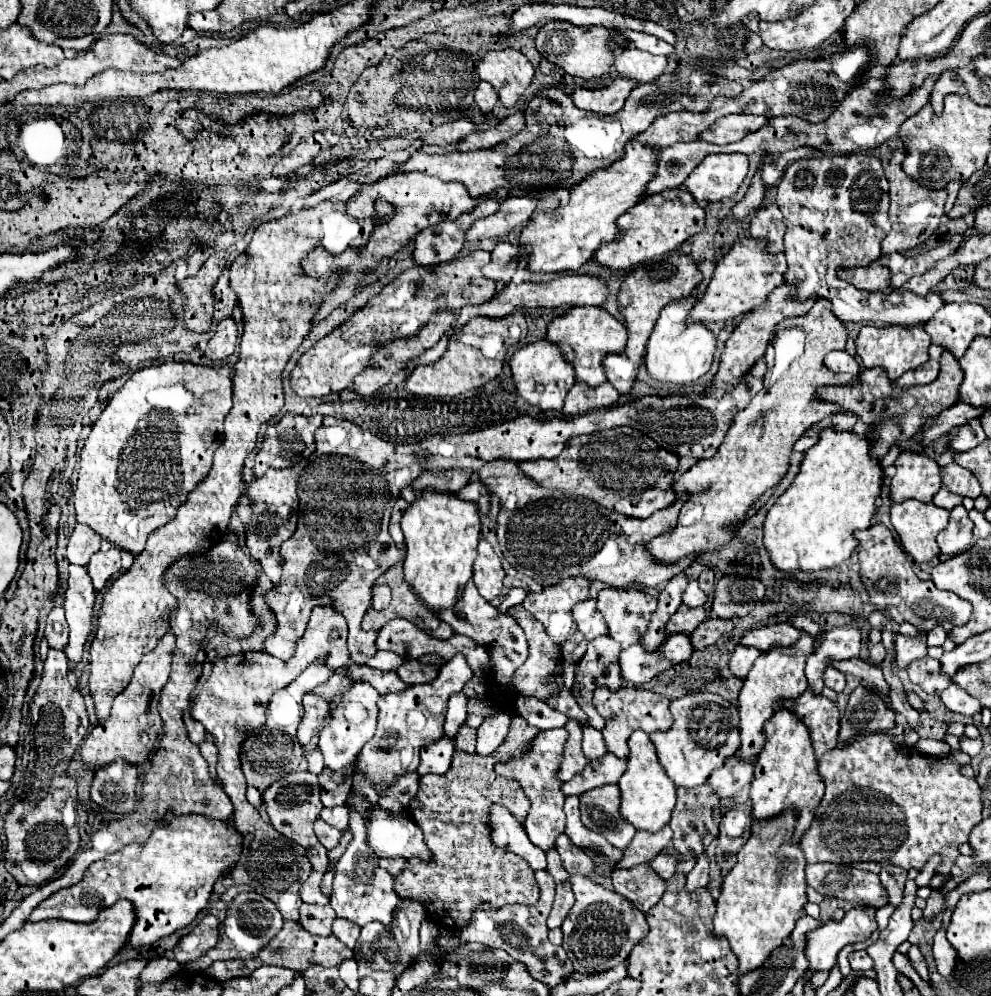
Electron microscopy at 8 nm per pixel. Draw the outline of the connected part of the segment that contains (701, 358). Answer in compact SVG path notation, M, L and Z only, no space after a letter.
M688 296L682 300L672 300L662 310L654 326L654 332L646 344L646 356L644 356L652 378L672 384L690 384L710 370L716 352L716 336L704 324L688 320L688 312L694 308L694 304L696 296Z

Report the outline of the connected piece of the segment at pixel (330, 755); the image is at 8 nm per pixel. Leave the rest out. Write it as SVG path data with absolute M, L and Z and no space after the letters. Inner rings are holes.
M356 682L352 688L348 688L342 694L336 708L332 710L330 722L320 732L318 748L320 748L322 756L324 756L326 768L342 770L342 768L354 764L354 760L356 760L358 752L362 750L362 746L374 736L376 716L378 716L378 706L376 706L378 698L380 698L380 694L366 682Z

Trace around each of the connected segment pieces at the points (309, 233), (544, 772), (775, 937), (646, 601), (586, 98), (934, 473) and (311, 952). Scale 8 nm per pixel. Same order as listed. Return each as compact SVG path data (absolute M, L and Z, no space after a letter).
M324 200L322 204L308 208L308 210L300 210L294 216L286 216L280 220L260 224L252 236L250 248L232 262L230 286L238 294L238 302L244 312L244 334L240 340L240 360L234 366L234 388L232 388L234 406L224 420L224 442L214 452L214 466L210 474L206 476L204 482L198 484L194 492L190 492L188 502L178 508L178 516L170 524L154 530L148 536L146 548L136 556L132 568L126 574L122 574L118 580L114 580L114 584L104 594L104 602L102 602L100 616L98 616L98 630L92 640L92 648L90 648L90 656L92 656L90 658L90 694L94 698L96 714L100 720L108 718L114 698L130 684L132 672L142 660L142 656L150 652L156 646L158 638L162 638L168 632L166 622L168 622L170 612L176 608L176 598L166 588L162 588L162 574L166 566L170 566L174 560L180 560L184 554L190 554L196 550L204 552L206 548L212 548L214 544L218 544L218 540L222 540L222 536L228 530L232 508L240 498L240 490L242 490L240 470L244 466L244 460L256 446L256 436L258 436L260 426L276 418L284 406L282 370L286 362L290 360L290 356L298 350L304 336L310 332L310 316L318 310L318 304L322 302L322 298L318 296L330 292L336 286L334 278L328 284L306 278L300 270L300 260L314 248L324 248L330 254L340 254L352 246L364 246L372 230L374 230L372 220L352 218L346 212L346 202L334 204L330 200Z
M564 728L544 730L532 740L532 744L522 760L512 760L508 764L496 766L496 772L500 776L510 776L510 778L518 780L522 784L526 796L530 798L532 808L530 808L528 818L526 818L526 834L530 836L530 842L534 846L542 848L544 852L554 848L556 838L564 832L564 826L566 826L566 814L562 810L566 796L562 794L562 780L558 780L558 776L554 776L554 772L558 772L558 764L562 762L564 744L566 744L566 730Z
M794 810L784 812L784 816L774 816L774 820L764 820L764 822L754 820L750 840L740 848L736 866L724 876L722 894L716 900L718 910L714 914L714 934L728 938L732 952L740 960L740 974L760 968L764 960L770 956L770 952L782 946L782 940L790 936L790 932L796 926L796 920L806 914L804 912L804 906L808 902L806 876L804 876L806 858L804 858L800 844L790 842L794 834L794 826L796 826Z
M636 586L604 588L598 594L598 612L606 618L608 634L620 642L622 648L628 648L642 638L656 604L656 596L646 594Z
M616 78L610 86L600 88L600 90L578 88L572 92L572 100L582 110L592 110L592 112L600 112L600 114L614 114L624 106L624 100L628 98L632 88L634 88L632 80Z
M902 452L894 462L896 474L890 482L892 502L904 502L916 498L920 502L932 502L932 496L942 486L940 466L936 460L916 454Z
M284 922L284 928L270 940L270 944L266 944L266 948L262 948L262 952L258 954L258 958L264 964L270 966L282 966L282 968L290 968L290 970L306 970L310 964L322 964L322 966L340 966L346 958L352 958L354 952L342 944L336 936L314 936L310 932L306 932L300 924L292 924L292 922Z

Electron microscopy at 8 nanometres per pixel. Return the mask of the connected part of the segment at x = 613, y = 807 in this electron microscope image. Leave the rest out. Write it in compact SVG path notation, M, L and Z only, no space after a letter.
M618 786L592 788L582 794L580 812L586 828L604 834L610 844L624 850L638 830L632 824L626 824L622 816L618 816L618 804L620 804Z

